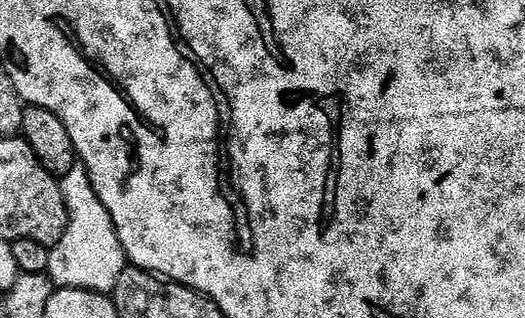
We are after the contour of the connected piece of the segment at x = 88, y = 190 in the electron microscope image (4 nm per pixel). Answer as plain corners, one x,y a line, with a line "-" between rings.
77,164
70,172
66,172
64,178
59,179
62,188
62,196
66,200
66,212
68,213
68,227
58,240
58,244
51,247
50,268
47,275
52,279
53,287
61,290
89,290
95,294
111,295
118,284
118,276
126,269
124,249
118,240
118,232
114,228
114,220
110,220
110,212
106,212
106,204
98,200
98,192
90,184
90,176
83,165

